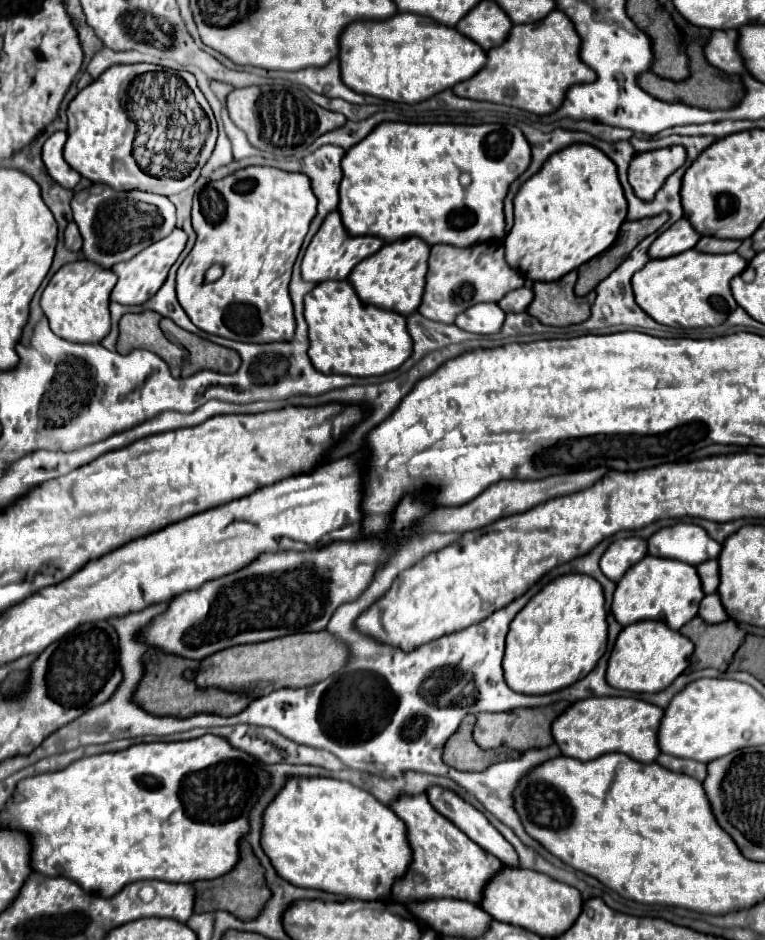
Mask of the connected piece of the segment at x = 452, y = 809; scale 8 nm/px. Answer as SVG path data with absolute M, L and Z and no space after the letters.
M429 787L427 789L429 803L449 821L453 821L469 839L473 839L479 847L499 857L503 865L519 865L515 849L503 839L503 835L487 821L487 817L477 811L471 803L461 799L455 791L447 787Z

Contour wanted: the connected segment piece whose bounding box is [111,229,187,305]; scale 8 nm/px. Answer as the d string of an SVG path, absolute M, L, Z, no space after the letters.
M173 229L173 233L165 239L159 239L157 243L151 243L147 249L143 249L141 253L137 253L133 259L117 263L111 267L111 271L119 277L117 285L111 291L111 301L121 303L121 305L141 305L145 303L151 295L157 293L157 289L163 285L171 265L177 261L179 253L183 251L187 241L187 235L183 229Z

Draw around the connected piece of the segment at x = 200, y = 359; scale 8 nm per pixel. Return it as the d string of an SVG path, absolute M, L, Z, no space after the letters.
M161 319L161 329L171 341L179 343L189 353L189 359L183 367L181 377L189 377L203 369L211 369L217 373L235 373L241 365L241 357L233 349L227 349L227 347L215 345L207 339L201 339L189 331L181 329L179 325L175 325L171 319Z

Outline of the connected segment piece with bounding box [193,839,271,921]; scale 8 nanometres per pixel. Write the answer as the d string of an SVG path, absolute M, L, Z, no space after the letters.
M245 839L239 841L239 861L229 873L225 873L223 877L217 877L213 881L195 881L193 889L195 889L195 907L193 907L195 913L223 909L223 911L237 915L243 921L257 917L261 913L265 901L271 897L271 891L265 885L263 867L257 863L253 851Z

